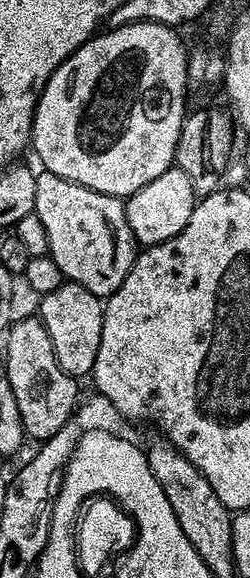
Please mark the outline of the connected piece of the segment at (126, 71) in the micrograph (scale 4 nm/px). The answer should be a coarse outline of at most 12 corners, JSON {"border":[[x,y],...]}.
{"border":[[106,28],[52,72],[45,173],[125,200],[174,165],[188,50]]}

